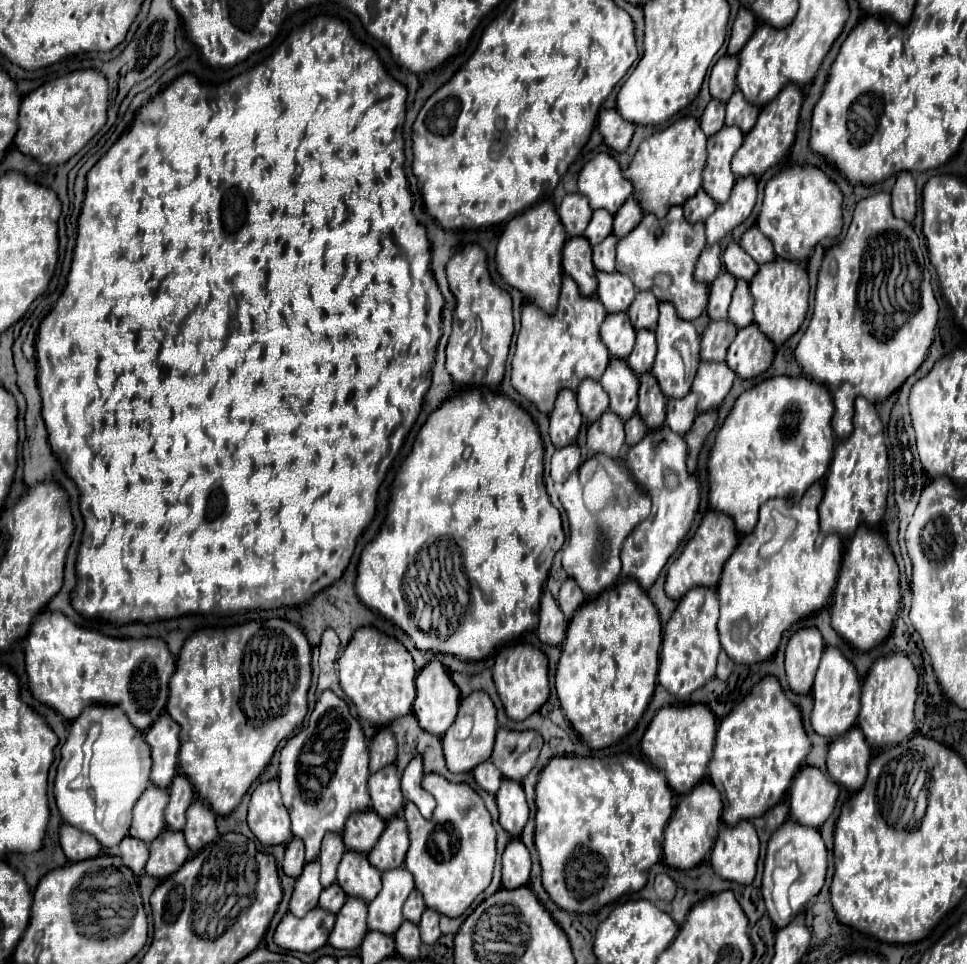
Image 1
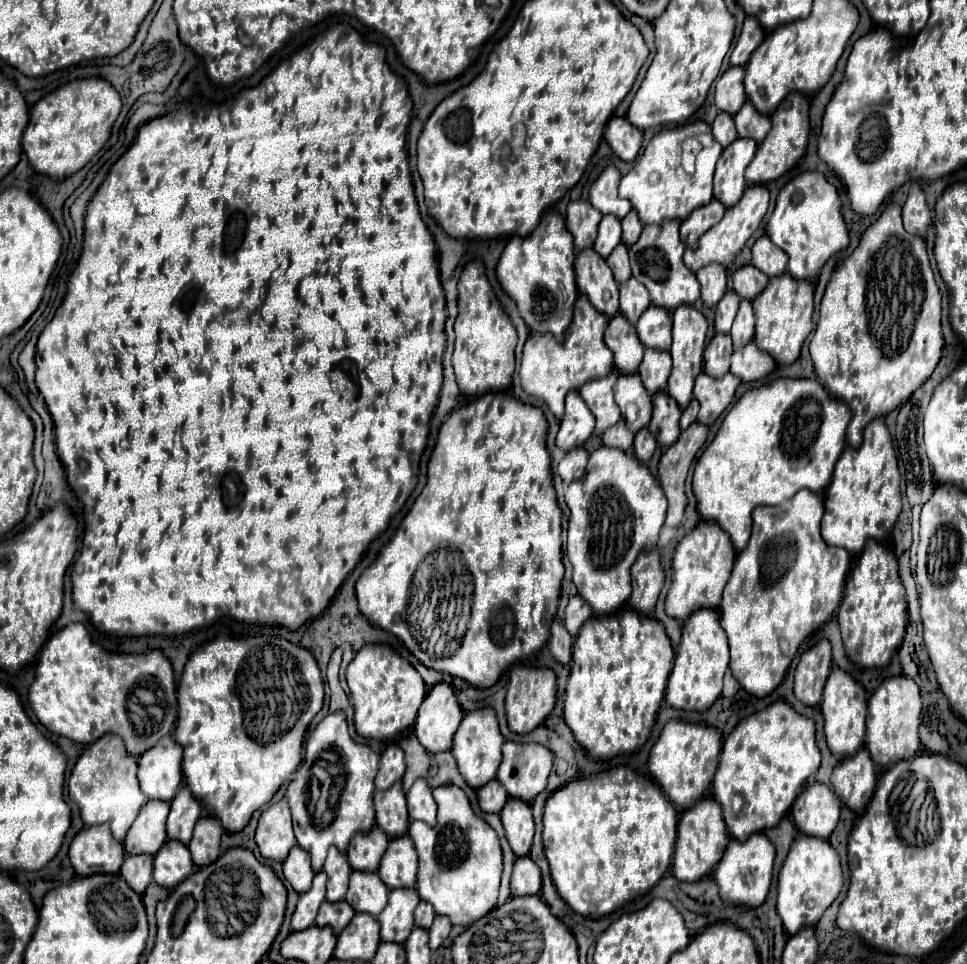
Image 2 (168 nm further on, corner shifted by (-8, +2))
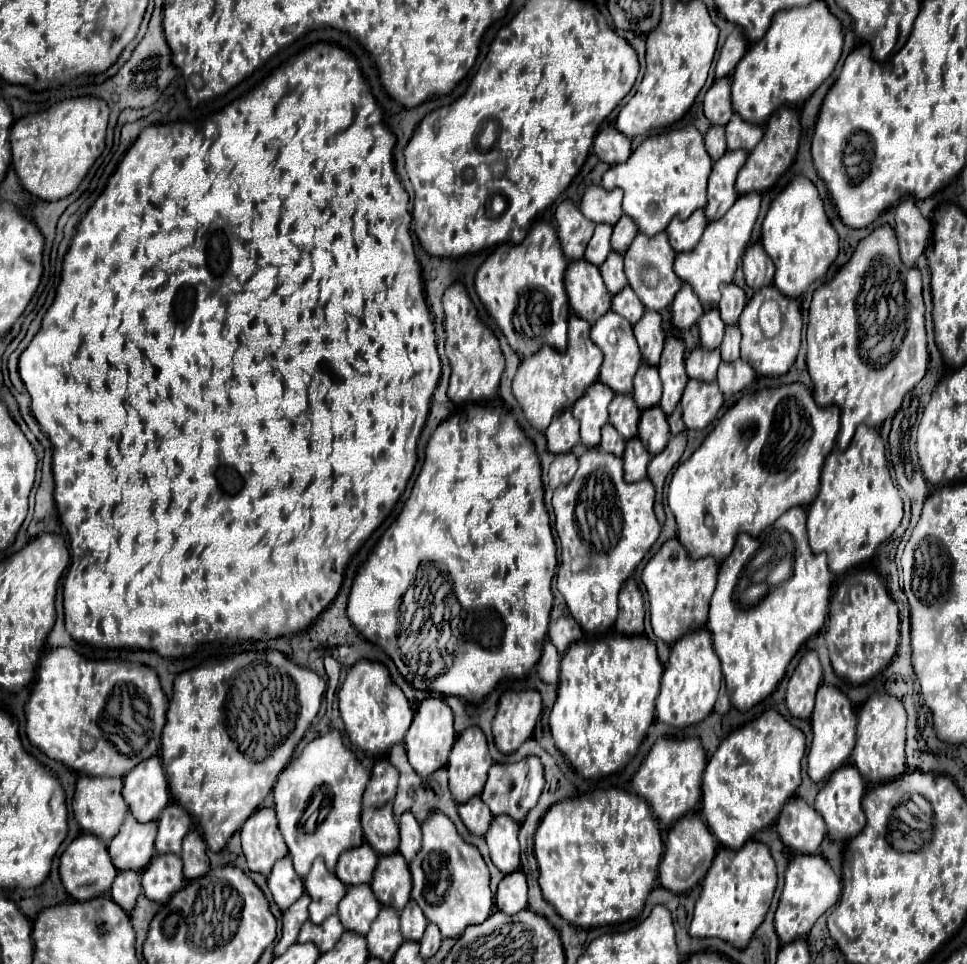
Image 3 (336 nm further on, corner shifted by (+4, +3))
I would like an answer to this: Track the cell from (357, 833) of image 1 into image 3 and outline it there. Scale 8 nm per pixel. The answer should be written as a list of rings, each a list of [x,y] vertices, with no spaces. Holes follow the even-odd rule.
[[[362,843],[360,847],[352,847],[340,855],[336,875],[344,885],[370,883],[376,863],[378,863],[376,851],[372,851],[368,843]]]

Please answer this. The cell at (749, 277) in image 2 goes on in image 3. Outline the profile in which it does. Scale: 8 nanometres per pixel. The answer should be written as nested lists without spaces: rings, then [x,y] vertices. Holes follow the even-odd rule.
[[[728,283],[722,287],[722,297],[718,303],[720,317],[726,325],[738,323],[738,317],[746,305],[746,293],[736,283]]]

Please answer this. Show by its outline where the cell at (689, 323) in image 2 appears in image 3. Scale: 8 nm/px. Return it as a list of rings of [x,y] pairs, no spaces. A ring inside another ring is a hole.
[[[666,333],[666,343],[664,343],[662,359],[658,365],[660,379],[664,383],[660,407],[666,415],[670,415],[674,411],[674,407],[680,403],[682,391],[688,383],[688,375],[684,369],[684,351],[686,351],[684,339],[674,333]]]

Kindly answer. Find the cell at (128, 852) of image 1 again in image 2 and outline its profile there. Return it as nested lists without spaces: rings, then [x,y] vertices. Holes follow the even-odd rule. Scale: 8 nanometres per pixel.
[[[126,854],[120,874],[124,876],[124,880],[128,880],[134,892],[144,894],[146,886],[152,882],[152,856],[146,856],[146,854],[128,856]]]

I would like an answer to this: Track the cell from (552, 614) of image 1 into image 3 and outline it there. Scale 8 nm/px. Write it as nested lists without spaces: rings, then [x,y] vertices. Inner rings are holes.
[[[546,641],[544,643],[544,649],[542,649],[542,657],[540,657],[540,661],[538,661],[538,665],[536,665],[536,669],[538,669],[538,675],[546,681],[546,683],[558,683],[558,675],[560,675],[560,653],[556,651],[556,647],[550,643],[550,641]]]

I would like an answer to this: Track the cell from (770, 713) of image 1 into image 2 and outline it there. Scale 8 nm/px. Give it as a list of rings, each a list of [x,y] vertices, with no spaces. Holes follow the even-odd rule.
[[[774,702],[768,708],[764,708],[758,714],[748,716],[742,720],[732,734],[724,740],[720,764],[714,776],[714,798],[724,808],[724,822],[732,838],[744,842],[748,836],[762,832],[766,828],[776,826],[790,810],[796,796],[802,792],[808,778],[818,770],[820,766],[820,750],[814,740],[814,722],[798,714],[790,704],[786,702]]]

